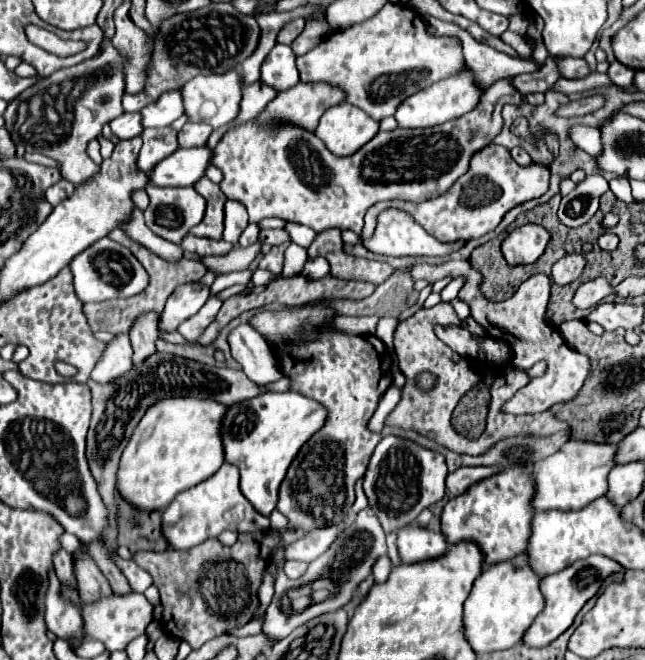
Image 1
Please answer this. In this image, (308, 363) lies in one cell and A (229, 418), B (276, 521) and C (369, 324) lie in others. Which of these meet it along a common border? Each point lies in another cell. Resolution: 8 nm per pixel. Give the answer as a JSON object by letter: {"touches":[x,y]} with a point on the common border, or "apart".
{"A":{"touches":[306,441]},"B":{"touches":[284,515]},"C":{"touches":[348,332]}}

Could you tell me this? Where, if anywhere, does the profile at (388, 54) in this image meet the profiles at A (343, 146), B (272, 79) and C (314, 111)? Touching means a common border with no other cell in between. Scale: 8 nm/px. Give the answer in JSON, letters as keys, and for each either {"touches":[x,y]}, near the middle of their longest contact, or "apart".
{"A":{"touches":[362,110]},"B":{"touches":[297,69]},"C":{"touches":[329,83]}}

